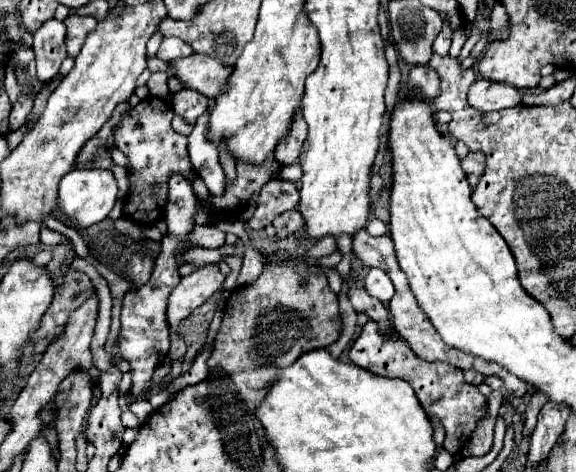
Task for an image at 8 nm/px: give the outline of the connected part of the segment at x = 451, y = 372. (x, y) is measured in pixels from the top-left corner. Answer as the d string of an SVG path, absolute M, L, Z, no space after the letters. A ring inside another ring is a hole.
M374 320L366 322L360 336L356 338L356 342L350 348L348 358L356 366L362 366L364 370L370 370L376 376L406 380L416 390L416 396L418 396L424 412L428 416L440 418L440 422L446 430L444 450L448 450L450 454L460 452L464 448L464 444L470 440L476 424L488 412L486 398L478 392L478 388L474 384L468 384L464 380L462 370L458 370L454 366L444 366L444 370L442 370L442 362L422 362L412 352L412 348L408 346L408 342L402 336L390 336L390 338L384 336Z

